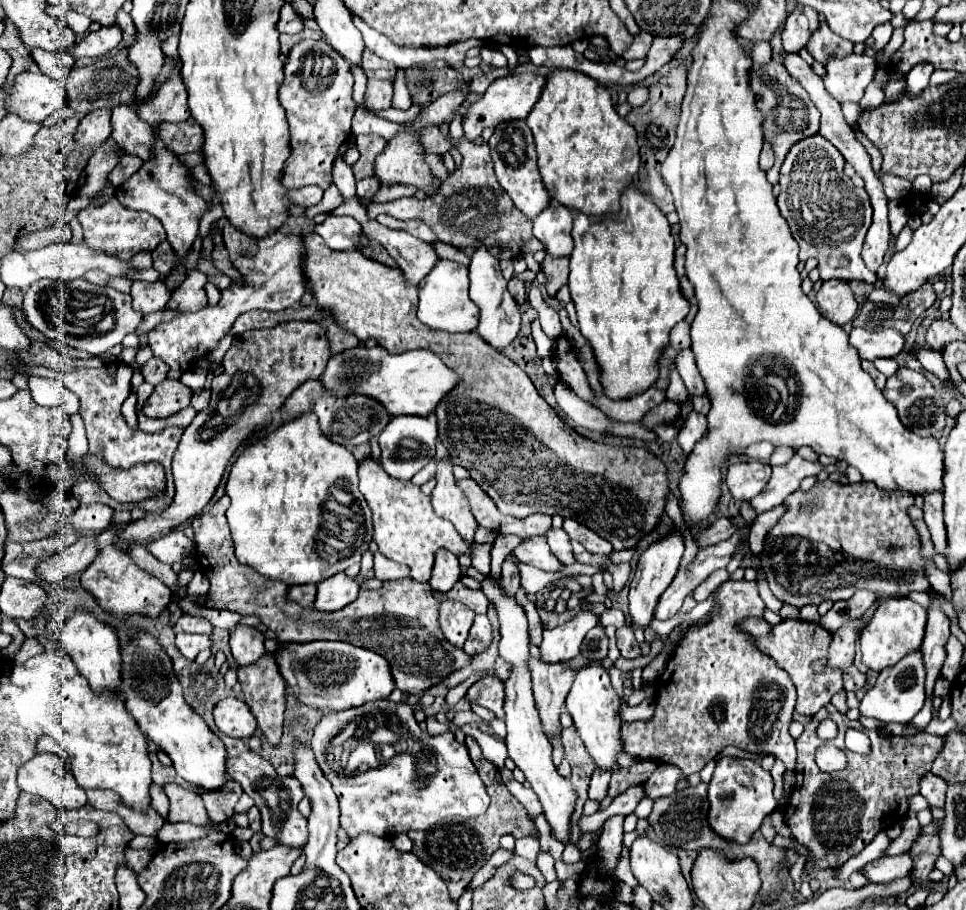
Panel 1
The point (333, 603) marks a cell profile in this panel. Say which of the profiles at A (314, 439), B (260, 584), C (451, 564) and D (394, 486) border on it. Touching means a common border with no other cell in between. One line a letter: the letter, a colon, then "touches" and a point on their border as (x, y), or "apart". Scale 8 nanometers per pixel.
A: touches (330, 576)
B: touches (340, 608)
C: apart
D: apart

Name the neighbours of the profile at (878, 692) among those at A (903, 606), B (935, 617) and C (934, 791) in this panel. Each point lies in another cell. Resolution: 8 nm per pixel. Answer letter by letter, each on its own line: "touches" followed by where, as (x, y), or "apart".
A: touches (899, 661)
B: touches (924, 673)
C: apart

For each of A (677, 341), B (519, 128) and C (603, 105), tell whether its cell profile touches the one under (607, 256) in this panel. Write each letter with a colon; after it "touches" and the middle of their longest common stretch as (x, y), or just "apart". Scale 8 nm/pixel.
A: touches (672, 330)
B: touches (542, 211)
C: touches (593, 215)

